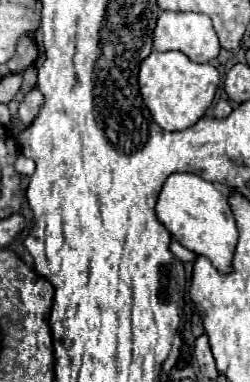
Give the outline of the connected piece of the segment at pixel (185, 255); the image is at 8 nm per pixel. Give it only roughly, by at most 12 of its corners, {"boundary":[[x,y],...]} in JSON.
{"boundary":[[171,242],[171,252],[181,262],[195,262],[195,254],[179,242]]}

